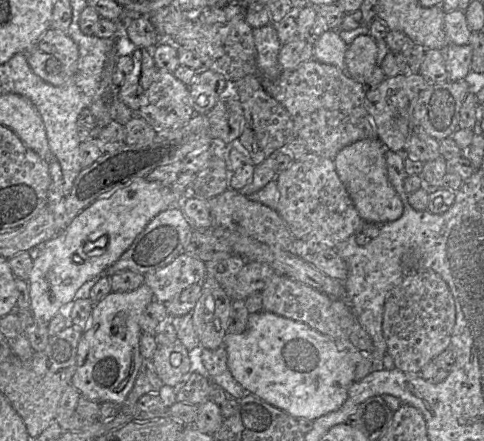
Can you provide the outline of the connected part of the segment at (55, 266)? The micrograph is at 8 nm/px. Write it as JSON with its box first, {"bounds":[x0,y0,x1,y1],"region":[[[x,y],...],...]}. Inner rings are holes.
{"bounds":[29,178,175,325],"region":[[[146,178],[135,179],[125,187],[109,193],[111,194],[98,199],[78,214],[63,232],[45,242],[38,257],[34,259],[33,268],[29,276],[29,295],[30,309],[38,323],[48,325],[61,307],[76,299],[76,293],[83,284],[87,281],[95,281],[123,255],[156,215],[175,206],[175,197],[171,192],[170,186],[148,181]],[[101,237],[107,237],[105,247],[95,248],[89,253],[84,252],[86,242],[96,242]]]}

